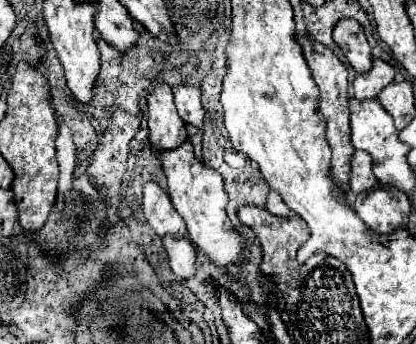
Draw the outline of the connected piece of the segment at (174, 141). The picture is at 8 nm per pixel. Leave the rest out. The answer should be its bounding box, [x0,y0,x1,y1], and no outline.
[148,84,188,152]

